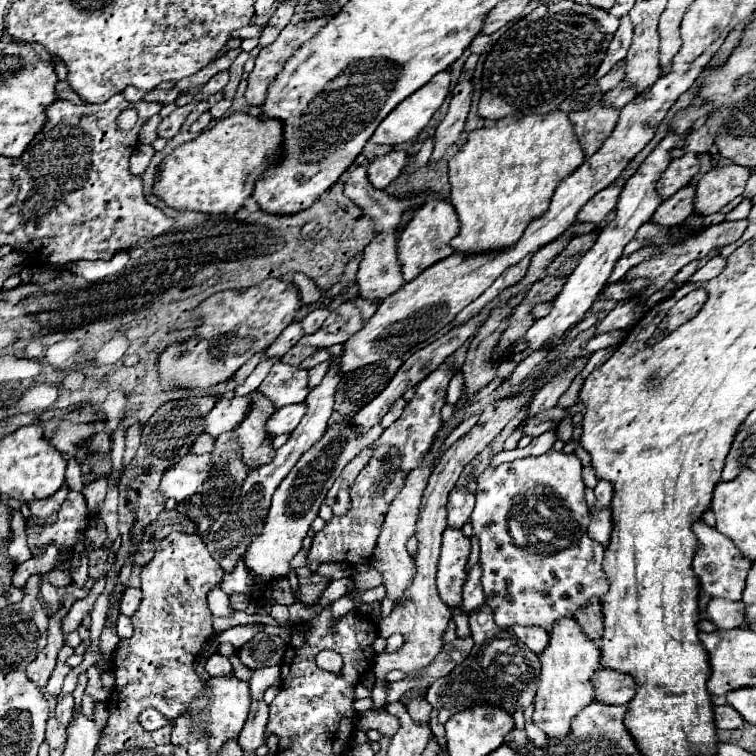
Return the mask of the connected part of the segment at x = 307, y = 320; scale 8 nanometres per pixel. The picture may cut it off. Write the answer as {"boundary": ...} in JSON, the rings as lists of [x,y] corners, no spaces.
{"boundary":[[[324,306],[310,310],[310,312],[302,318],[302,322],[300,322],[302,328],[304,328],[304,334],[316,332],[316,330],[322,326],[322,322],[328,318],[328,314],[330,314],[330,308],[324,308]]]}

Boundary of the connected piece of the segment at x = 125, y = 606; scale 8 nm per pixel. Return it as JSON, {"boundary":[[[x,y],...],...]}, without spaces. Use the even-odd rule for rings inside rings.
{"boundary":[[[128,586],[128,588],[124,590],[124,596],[122,596],[120,612],[122,612],[124,616],[132,616],[132,614],[136,612],[140,600],[142,600],[142,592],[140,592],[140,588],[130,588],[130,586]]]}

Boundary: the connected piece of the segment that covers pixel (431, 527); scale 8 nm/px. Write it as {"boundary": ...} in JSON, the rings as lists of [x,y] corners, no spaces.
{"boundary":[[[520,394],[520,396],[510,396],[510,398],[504,398],[504,400],[490,402],[486,406],[486,410],[482,412],[480,420],[476,422],[476,426],[472,426],[472,430],[466,436],[462,436],[458,442],[454,442],[444,452],[440,464],[430,474],[428,486],[424,490],[422,506],[420,506],[420,516],[418,516],[418,522],[416,522],[416,538],[418,538],[420,544],[418,544],[418,552],[414,556],[414,562],[416,562],[414,582],[412,582],[412,586],[406,592],[404,604],[400,604],[400,608],[394,608],[392,614],[388,618],[382,618],[380,624],[378,624],[378,634],[380,636],[388,638],[394,632],[400,632],[406,638],[406,642],[404,642],[404,646],[398,652],[392,652],[392,654],[382,652],[382,654],[378,654],[372,668],[398,668],[406,676],[416,676],[418,672],[426,670],[432,664],[432,660],[442,652],[442,648],[444,648],[442,636],[444,636],[446,626],[448,626],[448,620],[452,616],[450,616],[448,606],[440,600],[440,596],[436,592],[436,564],[438,564],[438,556],[440,556],[442,532],[446,530],[446,510],[444,510],[444,506],[448,502],[448,494],[456,486],[456,480],[458,480],[460,472],[464,470],[464,466],[484,446],[488,446],[494,440],[494,436],[518,414],[518,410],[528,400],[530,400],[530,396],[522,396]]]}

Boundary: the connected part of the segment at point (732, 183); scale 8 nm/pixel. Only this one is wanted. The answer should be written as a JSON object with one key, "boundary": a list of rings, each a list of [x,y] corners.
{"boundary":[[[724,164],[706,172],[696,186],[696,212],[704,216],[720,212],[730,200],[744,192],[750,174],[748,168],[740,168],[738,164]]]}

